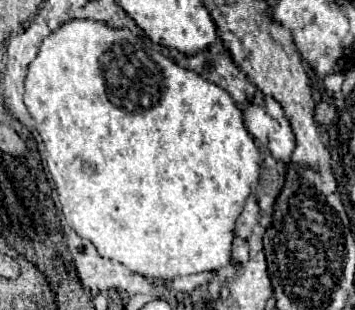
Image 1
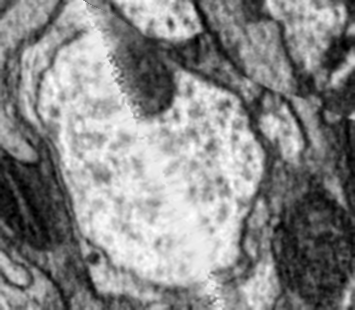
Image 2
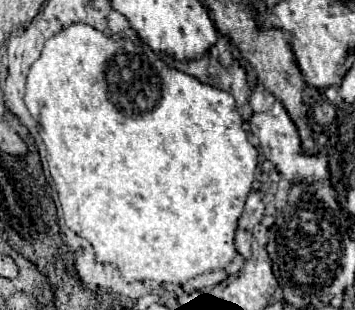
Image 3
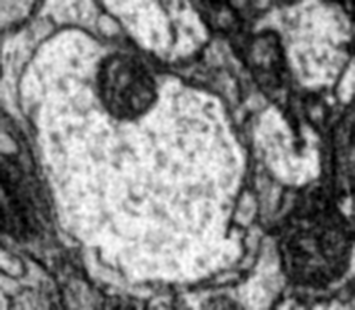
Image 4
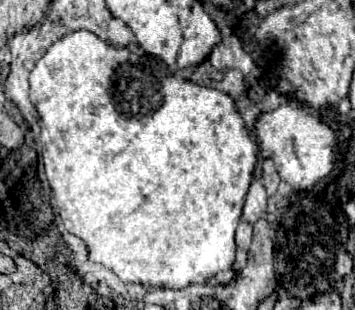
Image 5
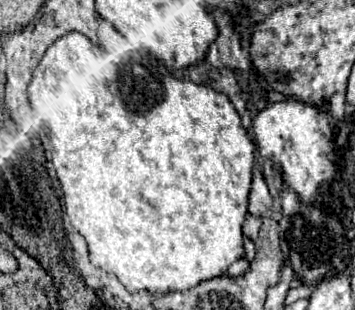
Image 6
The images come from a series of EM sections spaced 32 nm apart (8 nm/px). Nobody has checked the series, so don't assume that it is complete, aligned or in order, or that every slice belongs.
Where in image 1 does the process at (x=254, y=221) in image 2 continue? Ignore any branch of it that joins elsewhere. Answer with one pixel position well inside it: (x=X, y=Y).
(x=251, y=217)

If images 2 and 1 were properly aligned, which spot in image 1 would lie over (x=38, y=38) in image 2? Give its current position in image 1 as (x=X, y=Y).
(x=26, y=30)

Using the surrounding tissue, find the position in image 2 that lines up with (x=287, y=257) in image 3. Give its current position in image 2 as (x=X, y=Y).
(x=296, y=257)

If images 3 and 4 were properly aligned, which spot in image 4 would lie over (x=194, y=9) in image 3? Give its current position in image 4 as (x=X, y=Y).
(x=186, y=9)

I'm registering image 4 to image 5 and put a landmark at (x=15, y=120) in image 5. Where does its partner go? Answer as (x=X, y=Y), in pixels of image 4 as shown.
(x=8, y=131)

